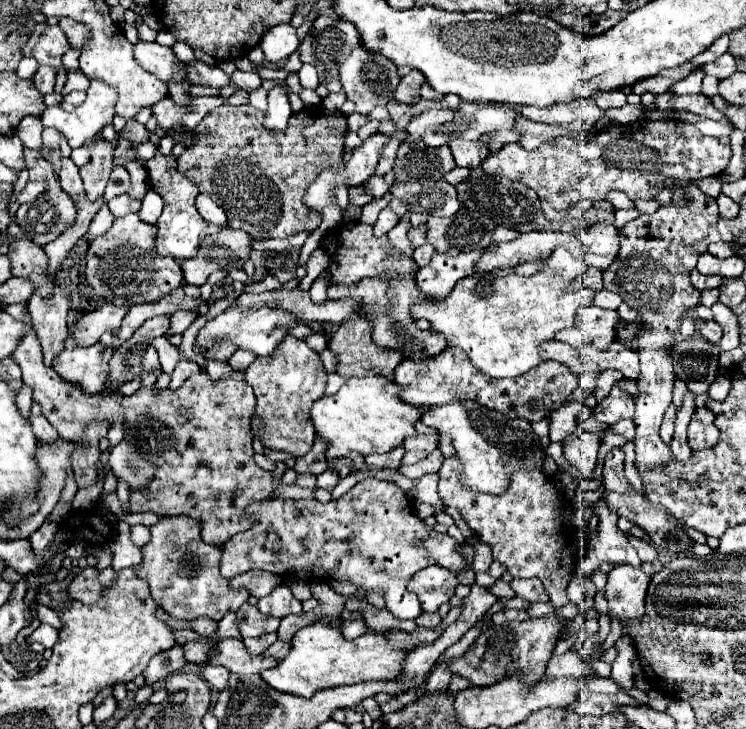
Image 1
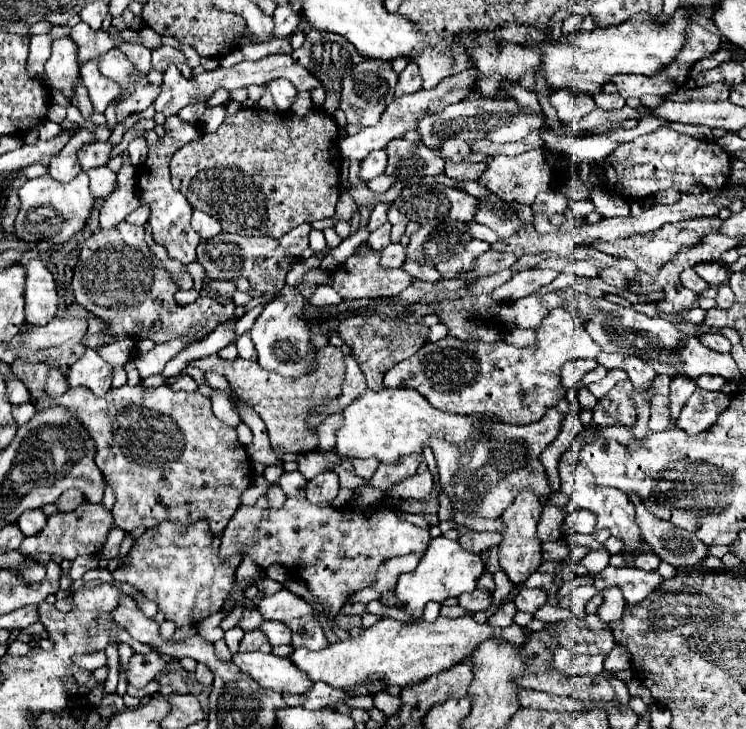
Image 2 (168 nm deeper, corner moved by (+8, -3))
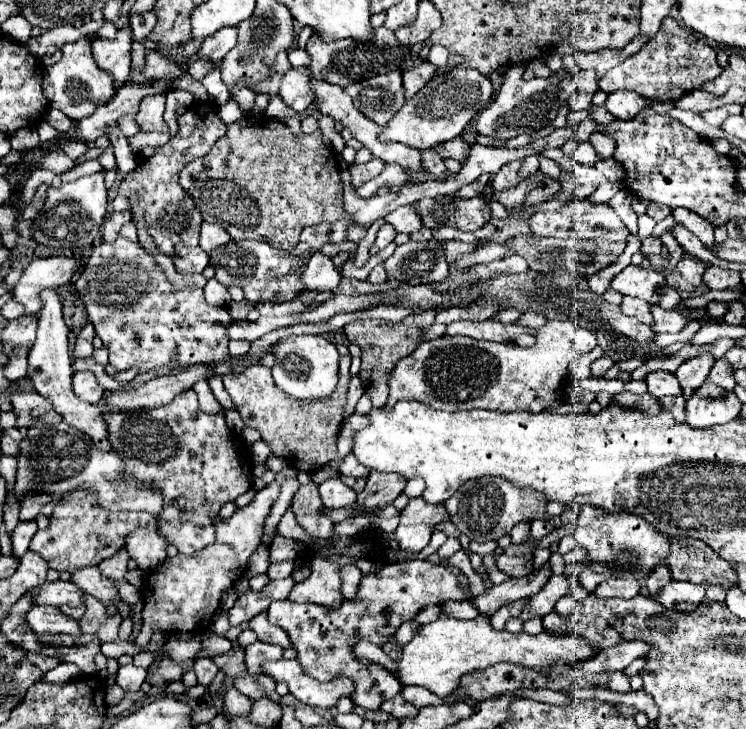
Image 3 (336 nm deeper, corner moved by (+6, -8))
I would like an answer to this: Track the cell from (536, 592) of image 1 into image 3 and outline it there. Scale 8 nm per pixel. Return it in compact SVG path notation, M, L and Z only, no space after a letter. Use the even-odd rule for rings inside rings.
M562 574L562 576L550 576L548 584L536 594L530 598L530 602L526 604L526 608L522 610L520 614L520 620L530 620L530 618L536 618L536 616L546 616L554 610L554 604L566 594L568 590L568 578Z

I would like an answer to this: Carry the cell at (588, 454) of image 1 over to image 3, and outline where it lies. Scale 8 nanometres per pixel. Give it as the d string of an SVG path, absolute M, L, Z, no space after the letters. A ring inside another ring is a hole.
M588 512L580 514L578 528L576 528L576 542L588 552L588 562L602 562L614 570L614 578L624 580L644 580L652 574L652 568L664 564L670 544L668 536L658 532L652 524L644 518L618 512L618 514L602 514L602 512Z

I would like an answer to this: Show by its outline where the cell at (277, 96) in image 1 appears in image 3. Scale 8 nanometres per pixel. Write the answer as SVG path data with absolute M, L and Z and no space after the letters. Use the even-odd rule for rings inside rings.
M292 68L280 84L280 96L282 100L294 108L296 112L306 110L314 100L312 100L312 74L308 68Z

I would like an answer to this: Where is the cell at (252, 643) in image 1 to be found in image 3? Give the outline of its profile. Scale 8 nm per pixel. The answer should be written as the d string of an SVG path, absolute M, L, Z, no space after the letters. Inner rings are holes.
M254 642L252 646L246 648L248 672L260 674L260 664L264 660L282 660L282 652L284 650L280 646L272 646L272 644L264 644L264 642Z

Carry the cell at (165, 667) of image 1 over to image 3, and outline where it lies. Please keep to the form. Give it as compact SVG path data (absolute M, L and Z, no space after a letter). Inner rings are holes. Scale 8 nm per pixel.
M134 664L120 666L120 670L116 672L116 684L126 692L138 692L142 682L144 682L144 678L146 678L146 670L144 668L136 668Z

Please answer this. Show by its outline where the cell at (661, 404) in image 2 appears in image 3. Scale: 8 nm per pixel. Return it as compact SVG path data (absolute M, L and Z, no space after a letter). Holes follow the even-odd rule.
M674 396L674 398L664 398L664 400L660 400L660 402L662 402L664 410L670 410L678 422L684 420L684 406L686 406L686 400L684 400L684 398Z

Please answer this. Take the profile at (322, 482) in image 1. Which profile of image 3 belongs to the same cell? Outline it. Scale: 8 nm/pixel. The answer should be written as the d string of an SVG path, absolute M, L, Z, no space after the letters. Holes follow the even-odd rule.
M330 478L322 482L318 488L326 508L346 508L356 502L356 492L348 488L340 478Z

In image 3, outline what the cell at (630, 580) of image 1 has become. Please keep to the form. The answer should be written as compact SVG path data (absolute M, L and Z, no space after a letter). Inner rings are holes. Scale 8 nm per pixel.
M672 580L656 596L656 602L660 602L666 608L674 608L678 612L694 612L700 606L700 602L704 600L704 592L706 592L704 586Z

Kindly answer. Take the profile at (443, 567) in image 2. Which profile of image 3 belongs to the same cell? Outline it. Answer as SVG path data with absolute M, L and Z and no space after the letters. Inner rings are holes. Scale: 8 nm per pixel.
M406 560L406 562L398 562L398 564L386 564L382 566L376 574L362 574L362 582L358 586L356 598L354 600L344 600L344 604L340 608L324 608L320 604L296 604L290 600L278 600L272 602L268 608L268 620L280 628L284 628L298 652L298 662L302 664L302 668L314 676L320 682L332 680L336 676L346 676L350 680L356 682L356 690L352 694L352 700L356 706L364 706L368 710L378 710L380 704L384 700L394 698L400 690L402 684L396 680L394 674L390 674L384 666L380 664L372 664L372 668L364 668L364 660L356 658L352 652L352 644L350 638L352 636L360 636L360 640L370 640L376 646L382 646L390 636L394 636L394 632L400 628L402 622L406 620L414 620L418 616L418 612L422 608L426 608L428 604L444 604L448 600L468 600L470 592L462 590L458 586L458 578L444 566L444 564L434 564L428 560Z

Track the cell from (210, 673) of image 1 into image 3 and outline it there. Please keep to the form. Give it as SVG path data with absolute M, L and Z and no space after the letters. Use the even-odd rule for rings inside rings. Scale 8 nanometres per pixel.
M198 658L196 664L194 664L194 672L198 676L198 684L210 686L214 676L218 674L218 666L210 658Z

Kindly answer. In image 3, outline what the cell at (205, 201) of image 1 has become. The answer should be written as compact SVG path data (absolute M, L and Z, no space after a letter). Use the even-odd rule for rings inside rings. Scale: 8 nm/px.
M208 222L202 224L202 232L200 232L202 250L212 252L214 248L228 244L228 242L230 242L230 236L228 236L228 232L224 232L224 228L220 228L216 224L208 224Z

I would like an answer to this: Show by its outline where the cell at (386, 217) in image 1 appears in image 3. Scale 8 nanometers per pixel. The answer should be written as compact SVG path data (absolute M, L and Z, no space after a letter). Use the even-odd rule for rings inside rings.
M384 224L384 226L380 228L380 232L378 232L378 236L376 236L374 246L370 248L370 254L380 252L380 250L382 250L382 248L386 248L394 238L396 238L396 230L392 228L392 224Z

